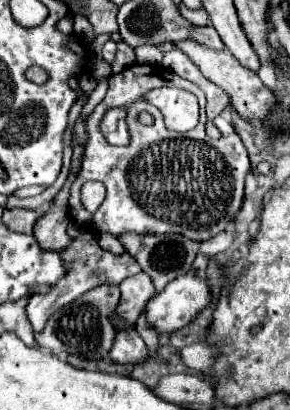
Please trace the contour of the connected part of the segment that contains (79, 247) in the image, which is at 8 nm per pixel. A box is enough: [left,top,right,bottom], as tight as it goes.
[26,232,142,332]

